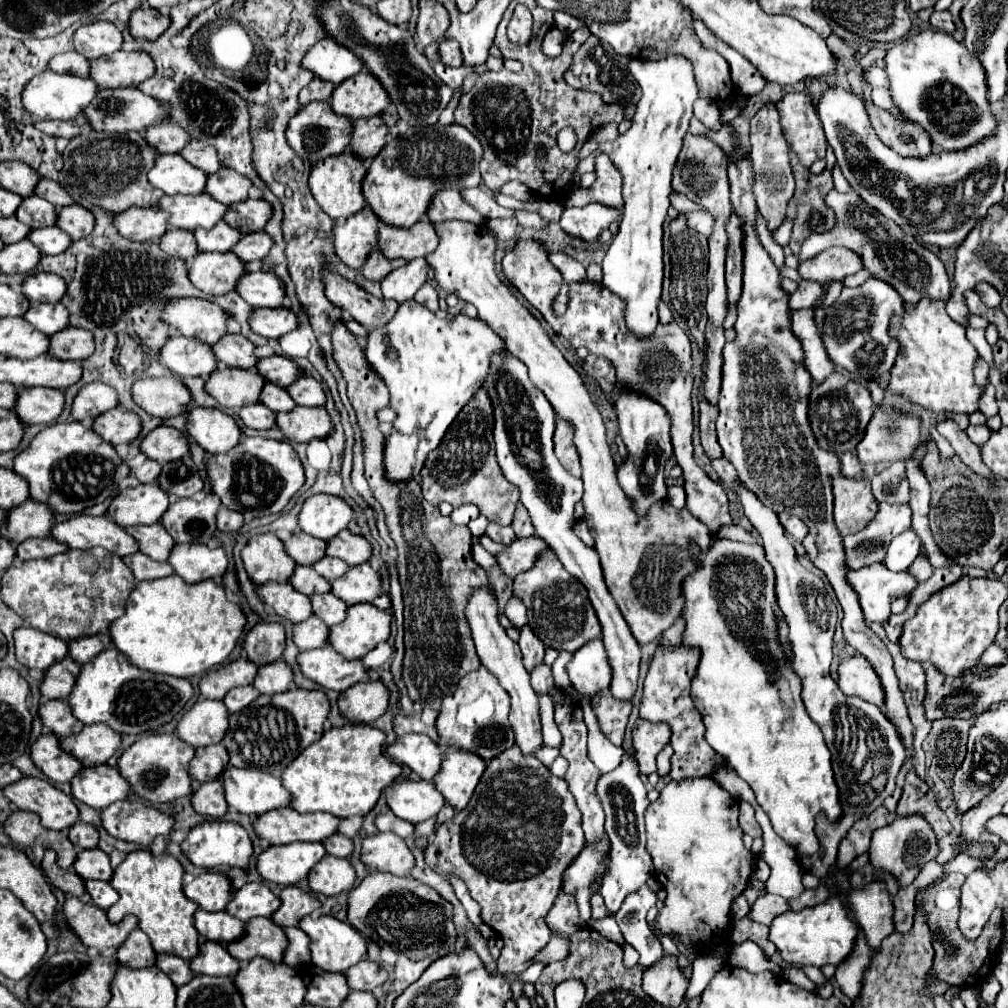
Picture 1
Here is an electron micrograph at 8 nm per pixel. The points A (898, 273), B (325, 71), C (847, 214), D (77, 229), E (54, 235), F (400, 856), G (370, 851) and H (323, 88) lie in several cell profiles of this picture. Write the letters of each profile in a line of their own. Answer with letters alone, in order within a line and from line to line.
A C
B
D
E
F G
H

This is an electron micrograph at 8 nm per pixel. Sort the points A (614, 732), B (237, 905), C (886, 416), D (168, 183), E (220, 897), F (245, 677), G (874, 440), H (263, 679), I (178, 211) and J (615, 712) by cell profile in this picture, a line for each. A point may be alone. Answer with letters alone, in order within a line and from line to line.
A J
B
C G
D
E
F
H
I

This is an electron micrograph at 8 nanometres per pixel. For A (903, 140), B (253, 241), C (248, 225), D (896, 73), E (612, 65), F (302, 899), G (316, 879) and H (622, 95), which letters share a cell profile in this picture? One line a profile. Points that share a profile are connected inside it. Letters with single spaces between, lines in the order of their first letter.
A
B
C
D
E H
F
G

